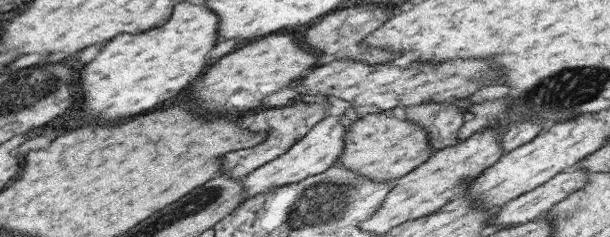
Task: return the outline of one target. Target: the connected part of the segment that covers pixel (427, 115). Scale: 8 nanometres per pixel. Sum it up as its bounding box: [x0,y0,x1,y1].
[404,102,467,152]

